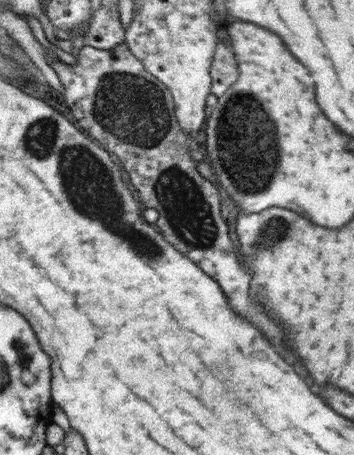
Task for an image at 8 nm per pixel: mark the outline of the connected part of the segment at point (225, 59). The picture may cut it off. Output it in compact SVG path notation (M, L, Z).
M217 43L210 68L211 93L218 98L236 81L238 77L237 61L229 44Z

